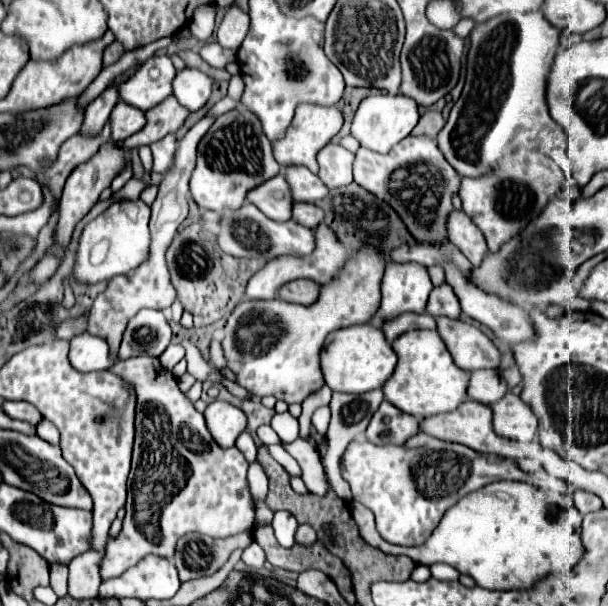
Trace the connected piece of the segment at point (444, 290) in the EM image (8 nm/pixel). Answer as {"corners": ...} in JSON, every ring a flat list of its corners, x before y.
{"corners":[[443,284,439,288,433,288,433,292,429,296,429,302,427,302,427,314,433,316,433,318,439,318,439,316,459,318,461,308,459,308,457,296,453,294,453,290,447,284]]}

